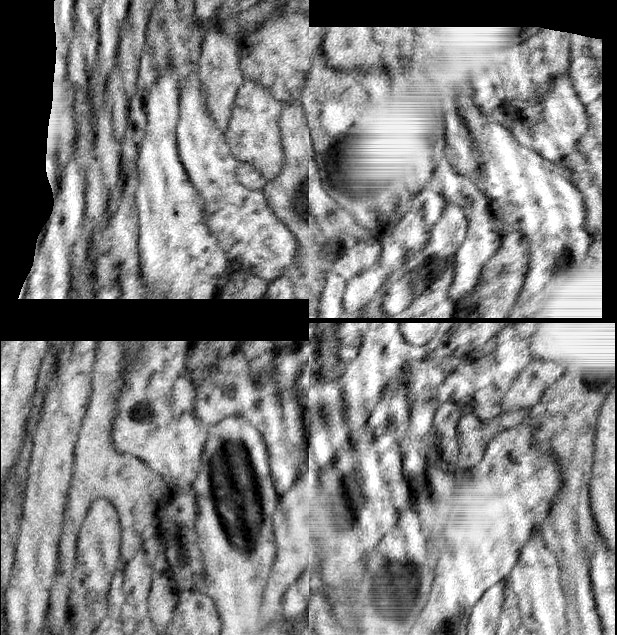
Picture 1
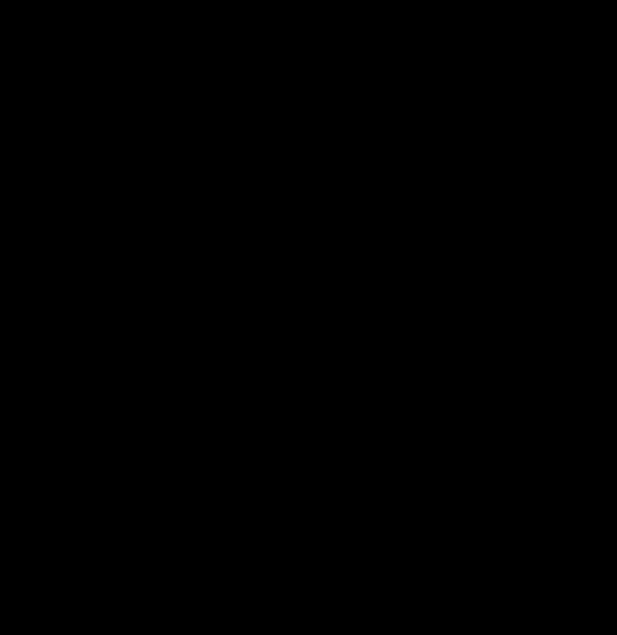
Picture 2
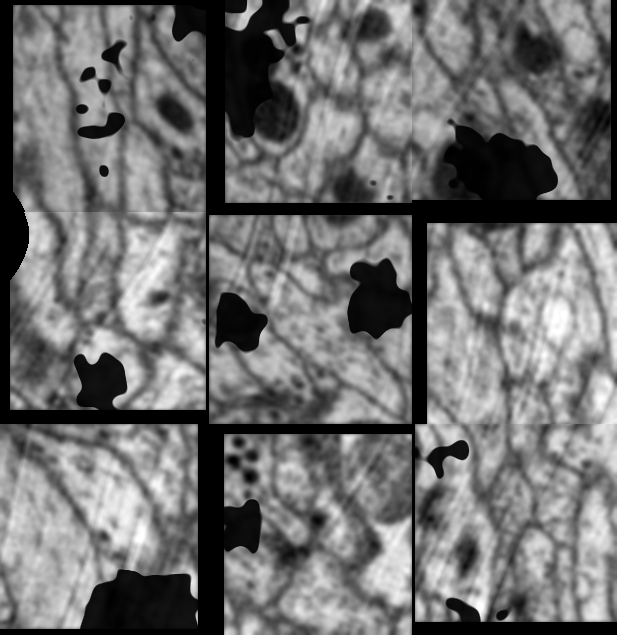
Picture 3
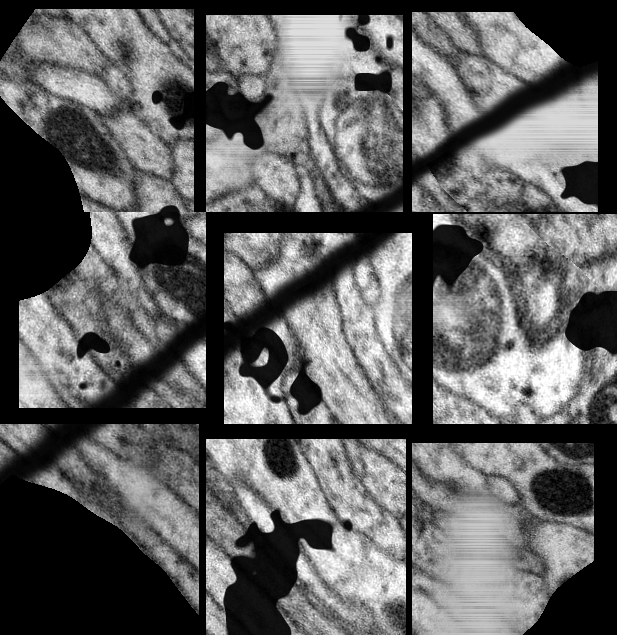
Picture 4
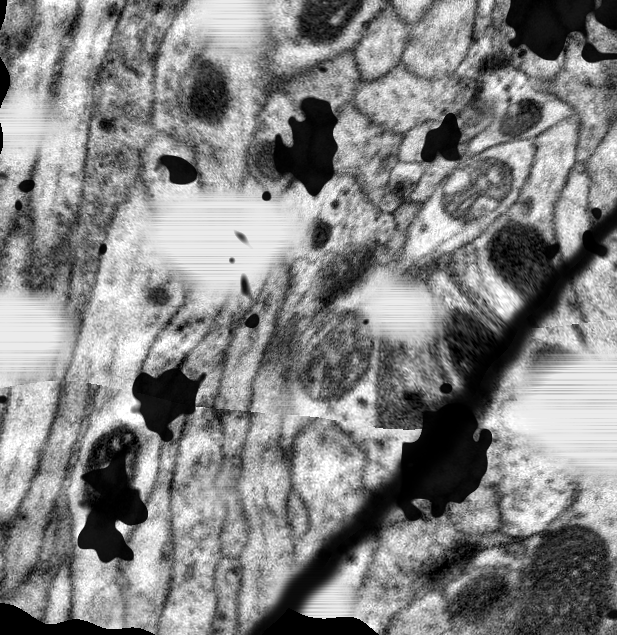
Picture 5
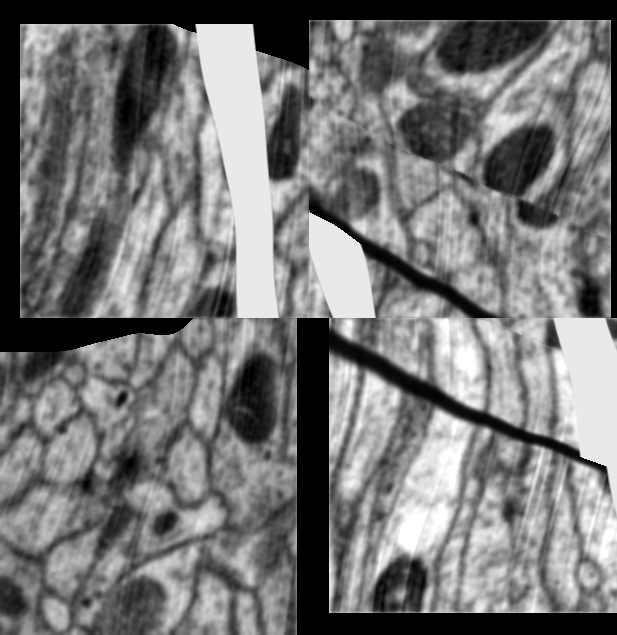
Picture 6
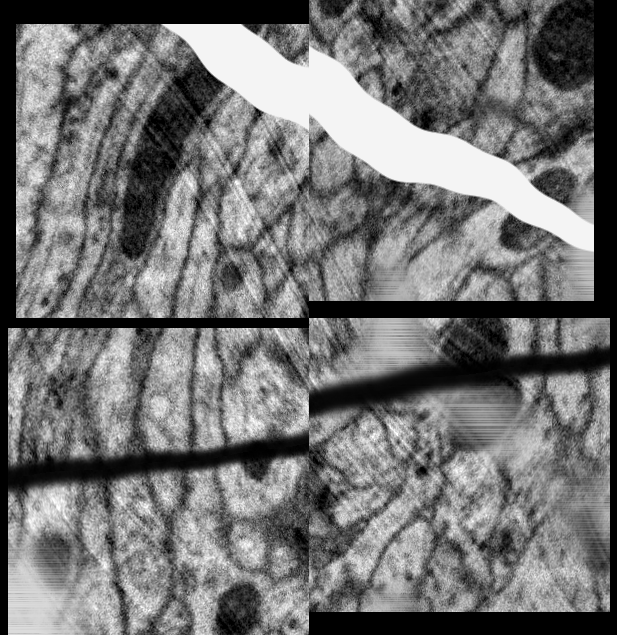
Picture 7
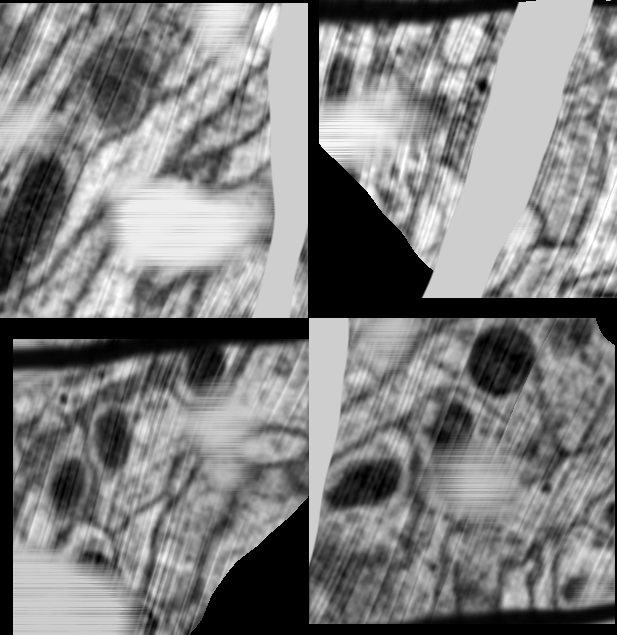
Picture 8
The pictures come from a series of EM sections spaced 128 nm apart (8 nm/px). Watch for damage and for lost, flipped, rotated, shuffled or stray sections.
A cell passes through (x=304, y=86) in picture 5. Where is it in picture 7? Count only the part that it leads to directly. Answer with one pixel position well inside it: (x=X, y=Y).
(x=273, y=254)

